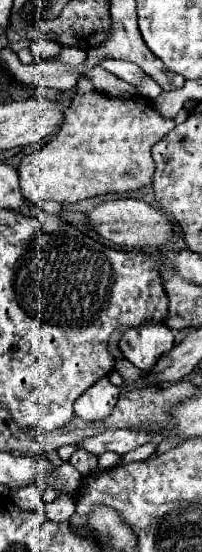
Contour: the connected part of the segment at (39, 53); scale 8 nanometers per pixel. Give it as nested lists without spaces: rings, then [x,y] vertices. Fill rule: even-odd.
[[[33,41],[31,43],[31,53],[37,59],[55,59],[61,51],[61,45],[55,41]]]

